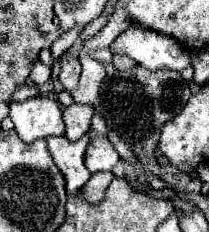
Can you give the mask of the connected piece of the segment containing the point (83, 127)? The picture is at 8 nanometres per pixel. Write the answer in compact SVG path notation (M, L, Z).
M71 104L63 110L63 120L67 126L65 136L69 140L79 140L83 134L87 134L93 118L93 106L91 104Z

